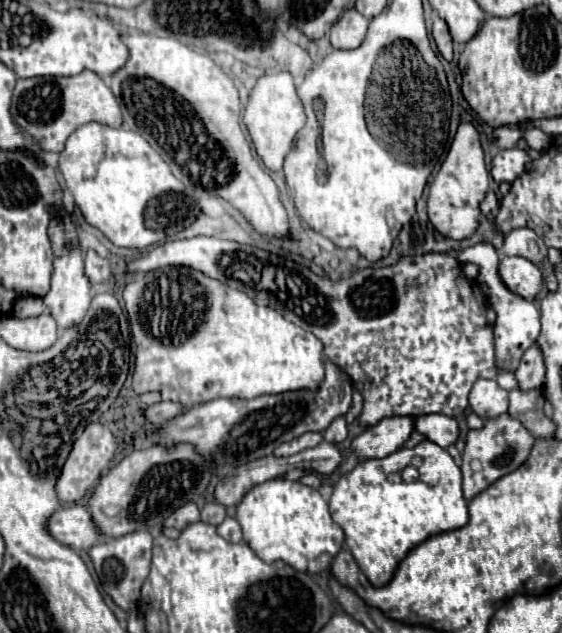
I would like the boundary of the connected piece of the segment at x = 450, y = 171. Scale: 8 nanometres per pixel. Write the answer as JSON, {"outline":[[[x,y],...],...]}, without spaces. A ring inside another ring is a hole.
{"outline":[[[460,123],[458,133],[448,151],[448,157],[444,159],[438,175],[430,185],[430,195],[428,195],[430,223],[444,237],[456,241],[470,239],[480,225],[480,203],[484,201],[488,189],[490,189],[490,173],[486,169],[478,131],[470,123]]]}

